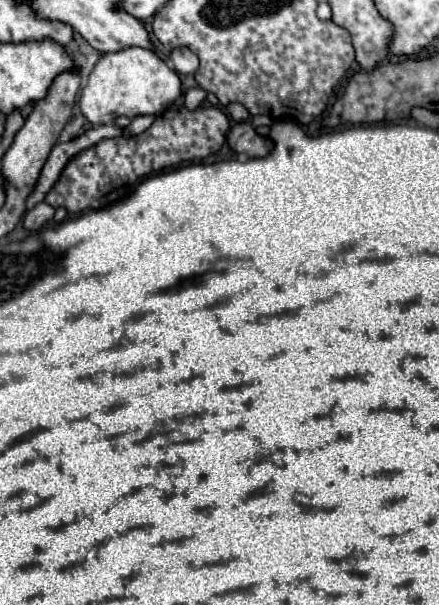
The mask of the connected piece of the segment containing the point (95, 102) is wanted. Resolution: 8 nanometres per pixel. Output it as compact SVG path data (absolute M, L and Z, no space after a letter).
M130 46L104 54L88 76L86 88L80 92L80 110L92 124L112 124L118 116L158 114L182 96L182 82L174 70L150 48Z

